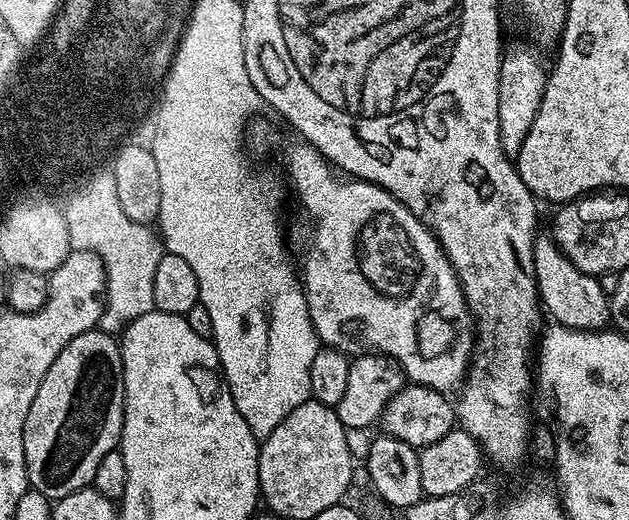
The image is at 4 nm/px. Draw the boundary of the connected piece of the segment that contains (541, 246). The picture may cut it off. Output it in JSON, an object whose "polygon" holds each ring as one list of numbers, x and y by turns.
{"polygon":[[536,234,533,245,533,273,539,290,542,310,552,315,560,327,572,327,578,331,602,331,608,326,611,305,605,289,601,289,598,278,589,273,581,273,565,253,555,244,550,234]]}

